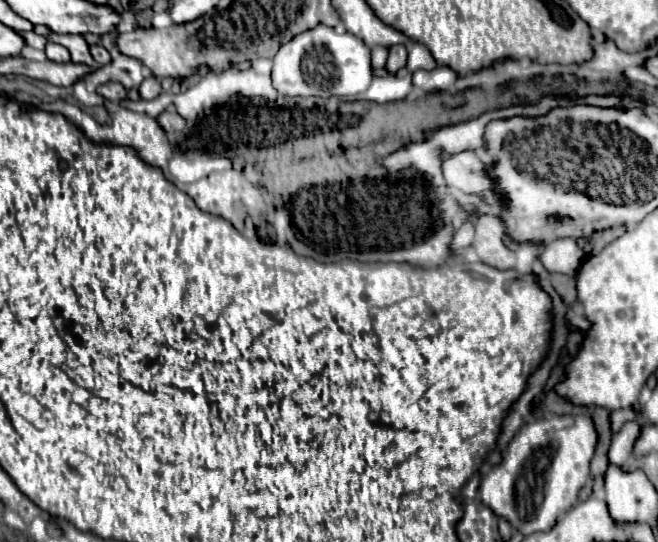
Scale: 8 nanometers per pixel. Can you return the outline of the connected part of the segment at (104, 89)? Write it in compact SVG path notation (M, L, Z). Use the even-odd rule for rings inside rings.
M109 82L104 85L100 85L97 88L97 92L103 96L105 99L114 102L120 102L121 100L127 99L126 89L119 83Z

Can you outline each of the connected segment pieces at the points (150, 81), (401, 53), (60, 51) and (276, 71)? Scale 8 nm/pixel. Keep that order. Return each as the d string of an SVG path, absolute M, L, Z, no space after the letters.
M148 77L140 85L140 97L142 99L156 99L162 93L162 85L156 77Z
M392 45L390 47L390 55L388 55L388 63L386 63L386 69L396 73L400 67L406 65L406 59L408 59L408 51L404 45Z
M52 41L46 43L46 57L48 57L50 61L54 61L54 63L70 63L70 53L68 53L68 49L62 47L62 45L56 45L56 43L52 43Z
M318 25L318 29L310 29L310 33L300 33L290 41L290 45L282 45L278 55L274 57L272 67L272 83L284 95L356 95L368 89L372 81L370 67L370 47L352 33L344 29L334 29L326 25Z

